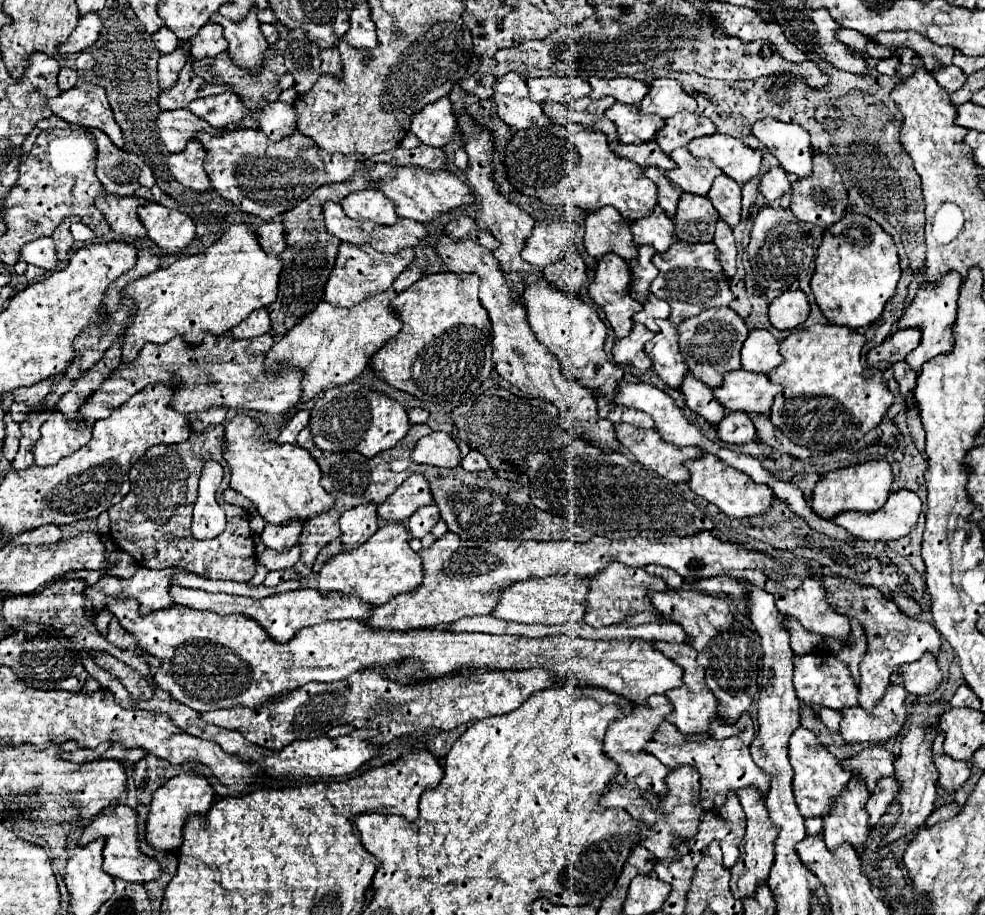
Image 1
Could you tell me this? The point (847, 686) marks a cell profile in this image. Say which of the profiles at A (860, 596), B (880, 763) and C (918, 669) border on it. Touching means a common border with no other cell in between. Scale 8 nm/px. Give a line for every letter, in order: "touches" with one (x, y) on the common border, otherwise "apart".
A: touches (858, 693)
B: apart
C: apart

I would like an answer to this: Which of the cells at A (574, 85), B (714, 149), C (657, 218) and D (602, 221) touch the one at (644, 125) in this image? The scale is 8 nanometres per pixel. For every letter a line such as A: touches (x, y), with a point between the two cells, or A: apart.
A: apart
B: apart
C: apart
D: apart

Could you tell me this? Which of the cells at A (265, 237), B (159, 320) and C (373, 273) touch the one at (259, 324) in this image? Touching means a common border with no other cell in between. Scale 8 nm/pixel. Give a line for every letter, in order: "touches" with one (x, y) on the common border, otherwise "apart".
A: apart
B: touches (247, 317)
C: apart

